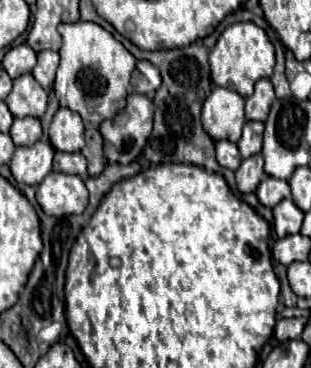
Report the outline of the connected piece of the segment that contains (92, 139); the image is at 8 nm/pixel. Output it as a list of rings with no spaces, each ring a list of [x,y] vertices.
[[[98,129],[85,131],[85,147],[81,149],[81,153],[87,157],[89,175],[97,177],[107,165],[107,159],[103,155],[103,139]]]

